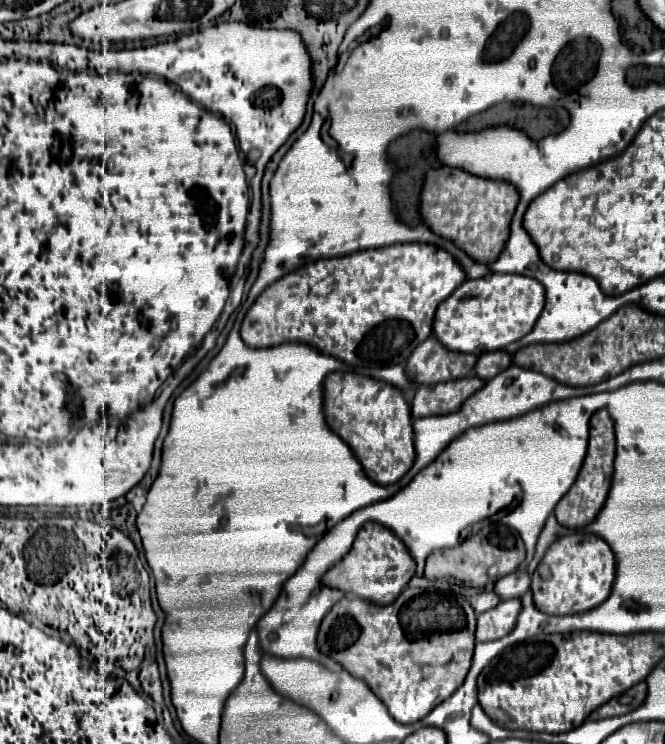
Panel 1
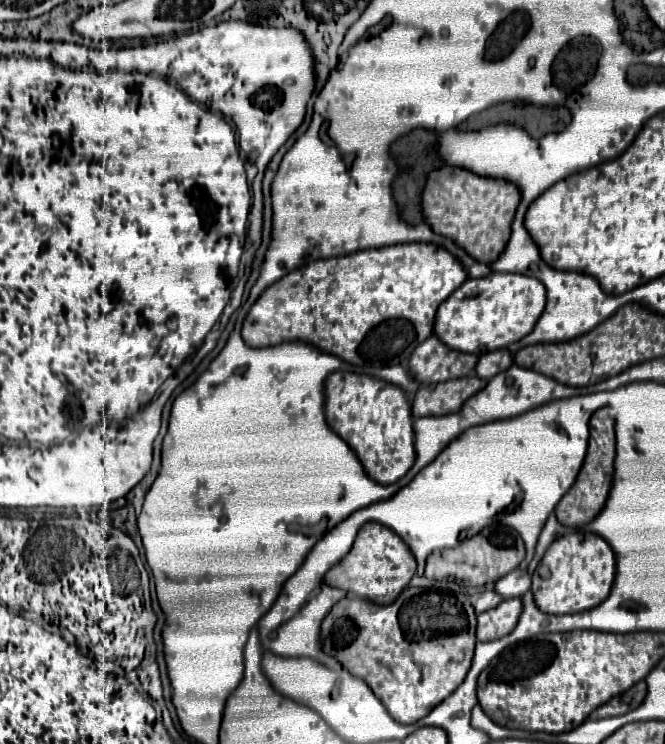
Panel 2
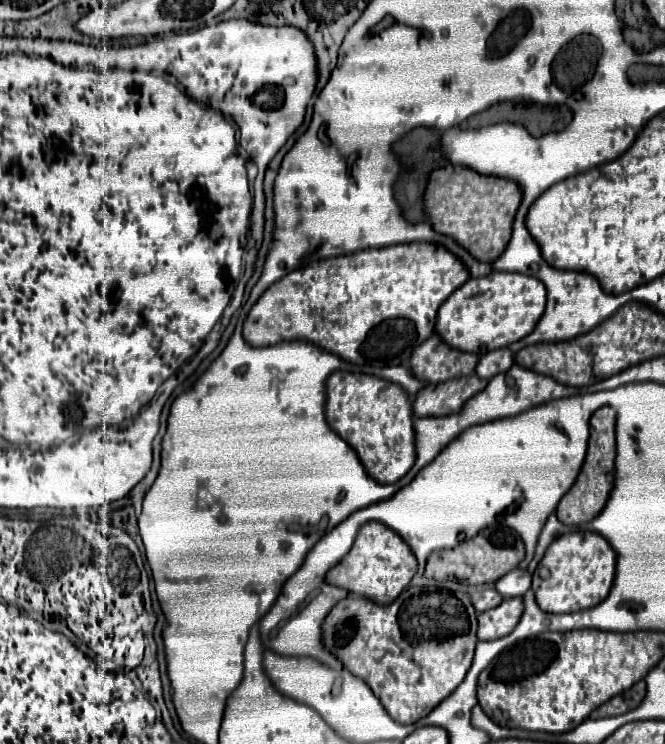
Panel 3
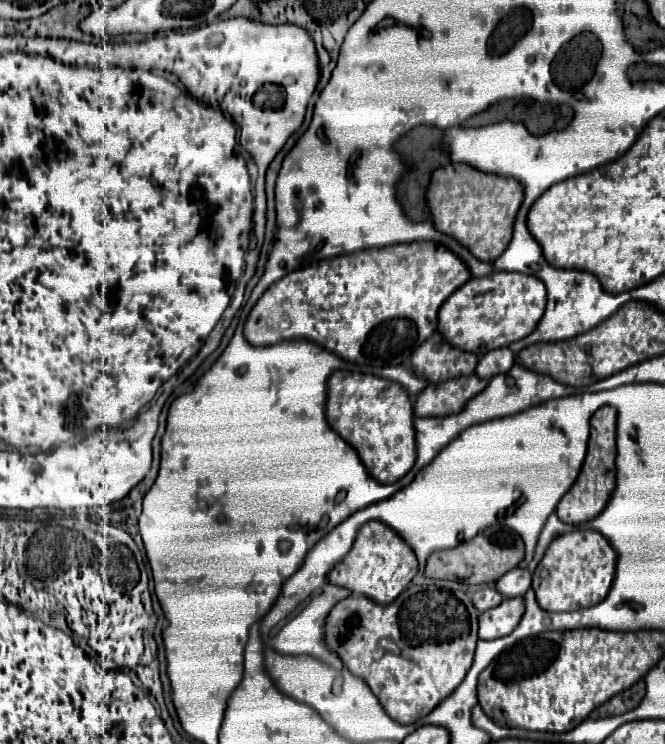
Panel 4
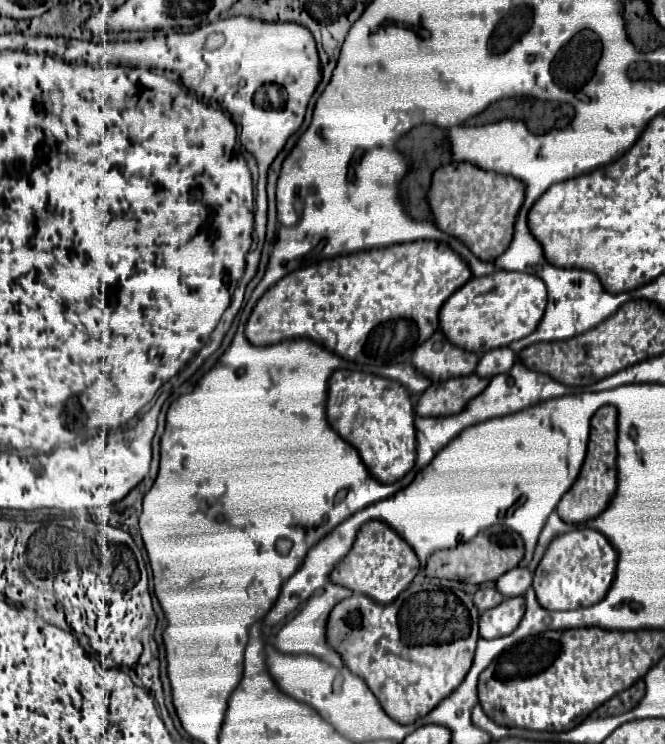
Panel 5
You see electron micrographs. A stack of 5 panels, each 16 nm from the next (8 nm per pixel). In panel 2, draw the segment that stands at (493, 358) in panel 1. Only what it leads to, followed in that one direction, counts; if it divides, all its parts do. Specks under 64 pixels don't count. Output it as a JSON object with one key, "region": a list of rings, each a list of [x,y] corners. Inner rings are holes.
{"region":[[[508,350],[486,352],[480,356],[480,360],[476,364],[476,376],[480,376],[482,380],[490,380],[496,374],[508,370],[510,366],[512,366],[512,354]]]}

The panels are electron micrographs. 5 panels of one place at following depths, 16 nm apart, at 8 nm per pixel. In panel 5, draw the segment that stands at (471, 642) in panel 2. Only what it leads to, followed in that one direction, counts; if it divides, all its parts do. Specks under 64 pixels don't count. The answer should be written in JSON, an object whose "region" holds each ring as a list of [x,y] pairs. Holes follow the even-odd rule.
{"region":[[[410,584],[392,604],[376,604],[368,596],[352,594],[338,602],[326,620],[326,642],[336,650],[348,670],[370,682],[370,690],[380,700],[386,714],[400,722],[412,724],[452,694],[468,674],[476,650],[478,610],[470,594],[436,584]]]}

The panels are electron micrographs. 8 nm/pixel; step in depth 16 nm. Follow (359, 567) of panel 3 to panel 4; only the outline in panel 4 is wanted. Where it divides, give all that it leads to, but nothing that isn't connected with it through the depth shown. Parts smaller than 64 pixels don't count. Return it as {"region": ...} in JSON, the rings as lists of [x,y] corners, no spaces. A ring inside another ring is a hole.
{"region":[[[372,520],[360,528],[352,550],[344,556],[344,560],[336,564],[332,572],[328,572],[328,582],[348,588],[350,592],[368,596],[378,604],[390,604],[410,584],[416,572],[418,560],[410,546],[392,528]]]}

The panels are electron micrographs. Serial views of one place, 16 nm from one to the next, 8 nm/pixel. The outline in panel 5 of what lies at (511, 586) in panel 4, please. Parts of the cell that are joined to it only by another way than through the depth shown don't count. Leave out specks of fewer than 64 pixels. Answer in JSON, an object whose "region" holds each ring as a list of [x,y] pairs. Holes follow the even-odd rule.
{"region":[[[514,568],[498,578],[496,588],[502,592],[504,598],[512,598],[512,596],[522,596],[530,588],[530,584],[532,584],[530,570],[528,568]]]}

